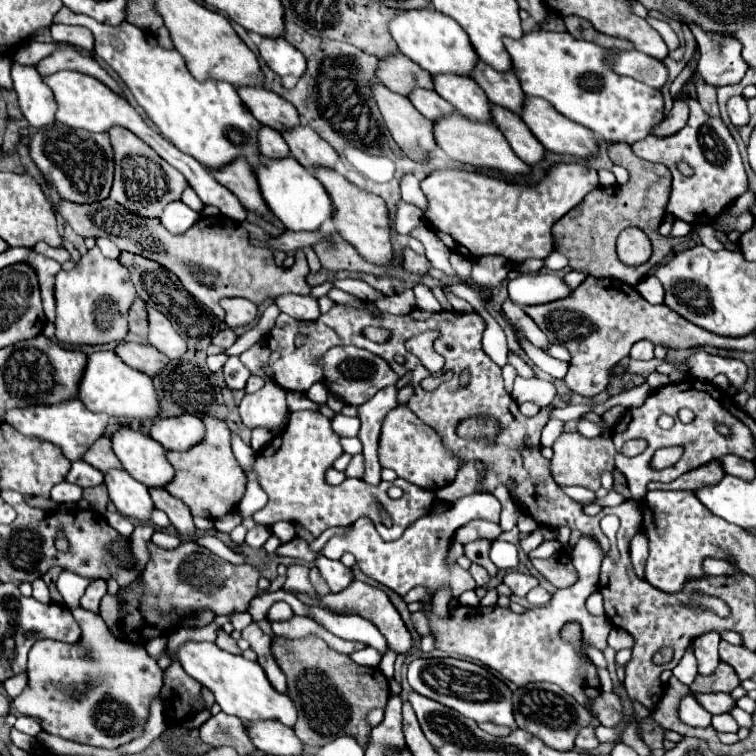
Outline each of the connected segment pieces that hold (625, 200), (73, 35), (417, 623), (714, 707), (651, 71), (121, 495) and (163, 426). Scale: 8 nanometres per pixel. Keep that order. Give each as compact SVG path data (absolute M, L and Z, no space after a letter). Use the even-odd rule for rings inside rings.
M611 144L609 146L609 156L615 164L623 166L629 170L631 178L625 186L613 186L613 188L597 188L585 196L585 200L573 208L569 214L565 214L557 224L553 226L553 240L555 240L555 250L569 260L571 270L583 270L591 276L597 278L615 278L623 280L629 286L635 286L639 280L643 280L651 268L655 268L677 244L687 244L697 236L697 228L693 226L687 236L661 236L659 226L663 222L663 216L667 212L669 204L669 192L671 192L671 172L663 164L653 164L645 162L635 152L631 150L629 144ZM637 226L643 232L651 232L651 244L653 256L649 262L641 266L625 266L619 262L617 252L615 252L615 242L621 230Z
M53 24L51 26L51 36L53 36L55 42L69 42L69 44L77 44L81 48L93 50L93 34L83 26Z
M423 610L413 614L413 626L415 626L415 630L417 630L421 636L431 634L431 622L429 622L429 618L427 618L427 614L425 614Z
M695 694L695 700L711 714L725 714L731 710L735 700L729 694Z
M617 50L615 72L623 76L631 76L651 88L663 88L669 78L669 70L661 60L647 56L639 50Z
M115 470L105 474L105 484L109 488L109 498L115 504L115 508L139 522L151 522L151 514L155 510L155 504L149 496L149 488L131 478L125 470Z
M185 414L177 418L157 420L151 426L151 436L165 448L165 450L189 450L191 446L199 444L205 438L205 424L201 418Z

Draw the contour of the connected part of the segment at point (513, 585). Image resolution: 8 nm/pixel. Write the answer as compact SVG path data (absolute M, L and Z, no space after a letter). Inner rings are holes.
M509 572L509 574L505 574L503 582L513 590L515 596L527 596L527 592L539 584L539 580L535 576L521 574L521 572Z

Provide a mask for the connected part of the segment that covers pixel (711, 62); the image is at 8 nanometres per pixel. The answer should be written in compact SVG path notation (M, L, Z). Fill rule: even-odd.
M689 24L701 58L697 64L697 76L715 88L739 84L749 66L741 58L741 44L729 36L707 34L701 28Z

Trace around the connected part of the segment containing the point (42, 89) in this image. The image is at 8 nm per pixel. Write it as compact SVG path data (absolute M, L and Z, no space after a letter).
M13 62L11 78L19 96L19 108L27 122L33 128L47 128L55 124L57 100L39 72L33 66L21 66Z

